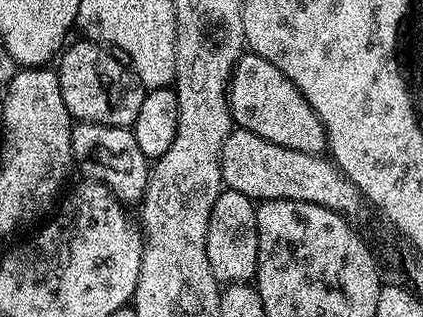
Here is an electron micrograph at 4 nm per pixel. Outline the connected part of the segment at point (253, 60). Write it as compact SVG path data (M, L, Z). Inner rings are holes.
M245 52L240 55L236 67L232 69L232 81L228 83L228 107L232 109L233 123L239 129L249 130L274 144L282 144L282 148L294 148L294 152L323 155L328 148L328 137L324 131L322 120L310 108L310 104L298 92L298 88L270 60L262 60L262 56Z

